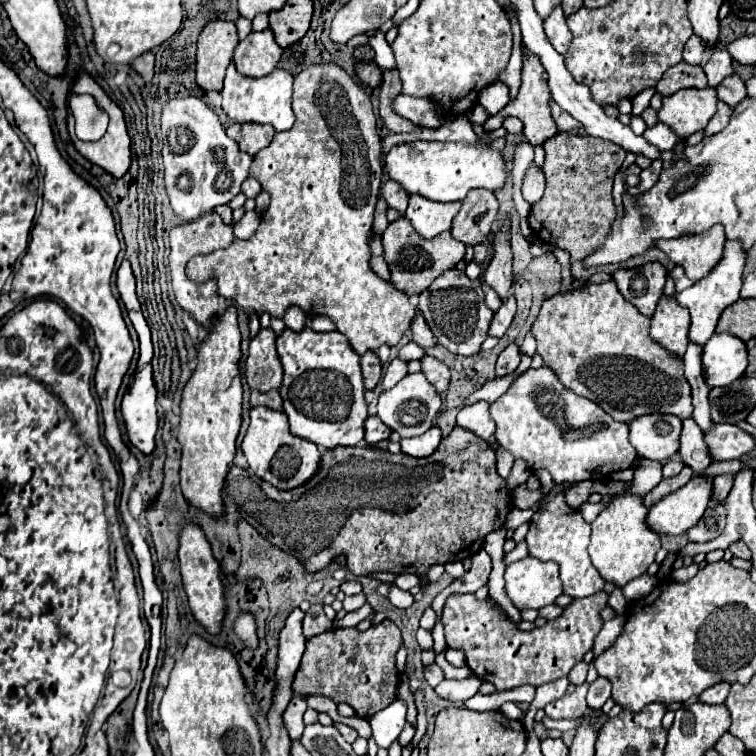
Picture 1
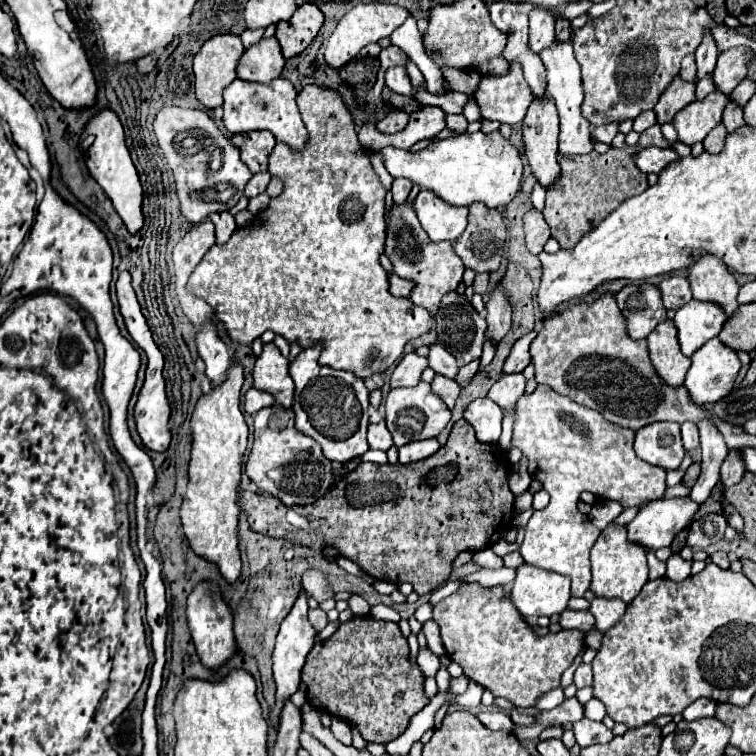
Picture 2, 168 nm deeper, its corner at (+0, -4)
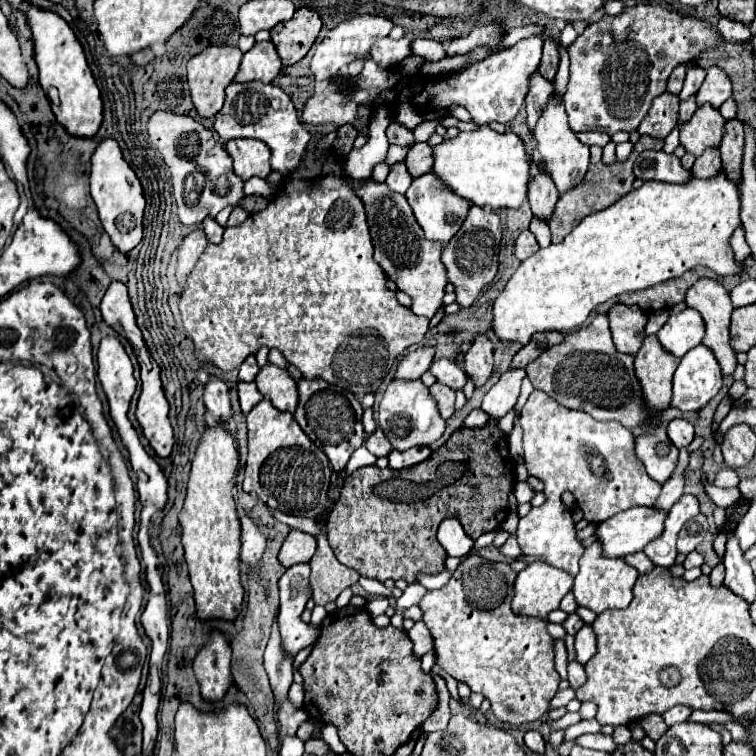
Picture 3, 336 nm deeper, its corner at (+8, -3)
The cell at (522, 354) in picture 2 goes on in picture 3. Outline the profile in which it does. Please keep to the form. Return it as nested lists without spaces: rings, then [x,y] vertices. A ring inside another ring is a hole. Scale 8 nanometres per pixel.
[[[555,331],[553,335],[533,335],[533,339],[515,353],[515,357],[511,361],[511,367],[513,369],[527,367],[527,363],[531,363],[543,349],[547,349],[551,345],[557,345],[561,341],[563,341],[563,333],[559,333],[559,331]]]

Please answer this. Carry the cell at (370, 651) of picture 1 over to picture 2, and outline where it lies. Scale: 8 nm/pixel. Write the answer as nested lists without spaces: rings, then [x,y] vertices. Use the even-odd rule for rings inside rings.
[[[353,616],[351,620],[343,622],[329,640],[317,642],[307,656],[301,678],[307,684],[307,702],[315,710],[325,710],[331,716],[353,724],[367,742],[387,744],[395,740],[407,730],[409,720],[429,704],[429,698],[423,692],[425,676],[421,668],[409,660],[407,638],[401,634],[395,622],[381,622],[373,616]]]

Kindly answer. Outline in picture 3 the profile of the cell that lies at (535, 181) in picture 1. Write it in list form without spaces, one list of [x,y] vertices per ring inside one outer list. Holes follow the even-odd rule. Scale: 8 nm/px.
[[[525,229],[525,231],[517,237],[517,241],[515,241],[515,255],[517,255],[517,259],[519,259],[519,261],[525,261],[527,257],[531,257],[531,255],[537,253],[537,251],[539,251],[539,243],[537,243],[535,235],[533,235],[529,229]]]

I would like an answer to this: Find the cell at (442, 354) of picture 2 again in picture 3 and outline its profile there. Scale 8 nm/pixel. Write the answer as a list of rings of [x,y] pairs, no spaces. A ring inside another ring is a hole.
[[[445,357],[433,361],[433,365],[431,365],[429,371],[435,375],[435,379],[439,383],[445,383],[451,389],[461,389],[465,385],[465,381],[467,381],[465,371],[455,361],[445,359]]]

